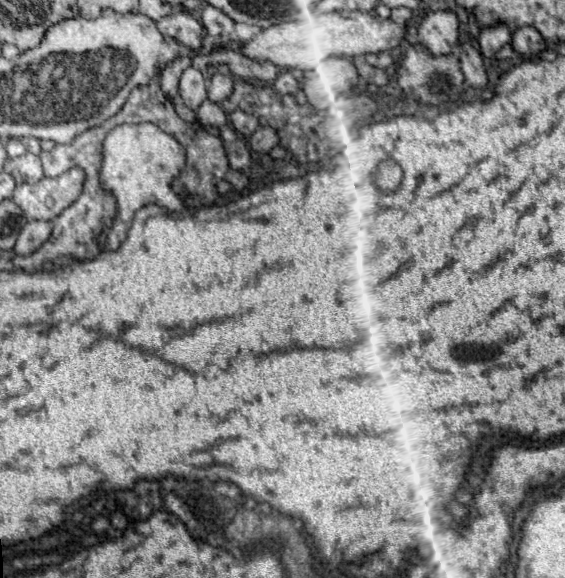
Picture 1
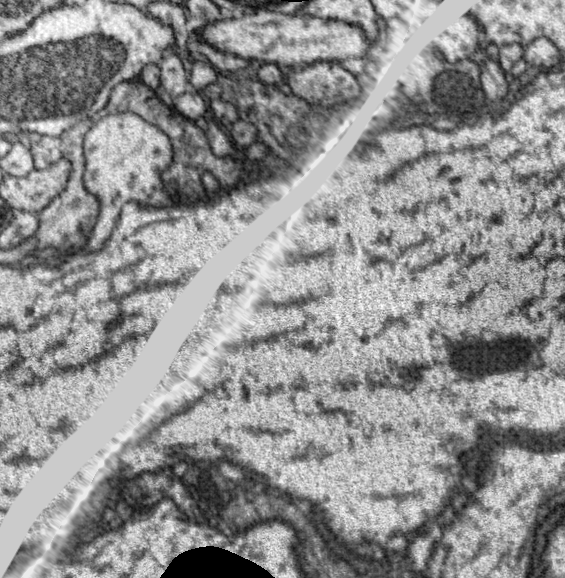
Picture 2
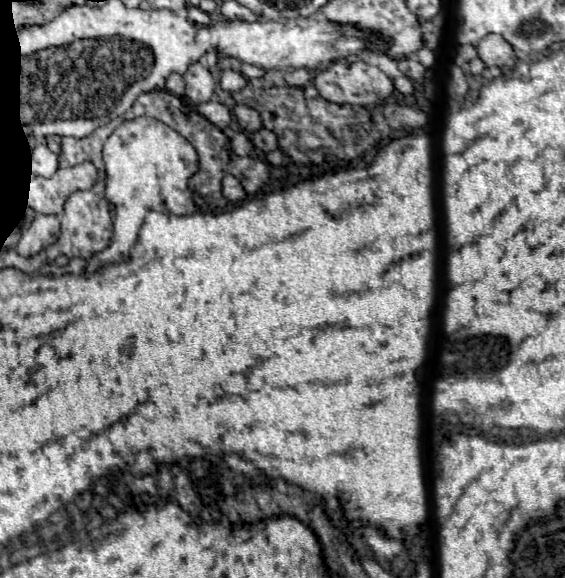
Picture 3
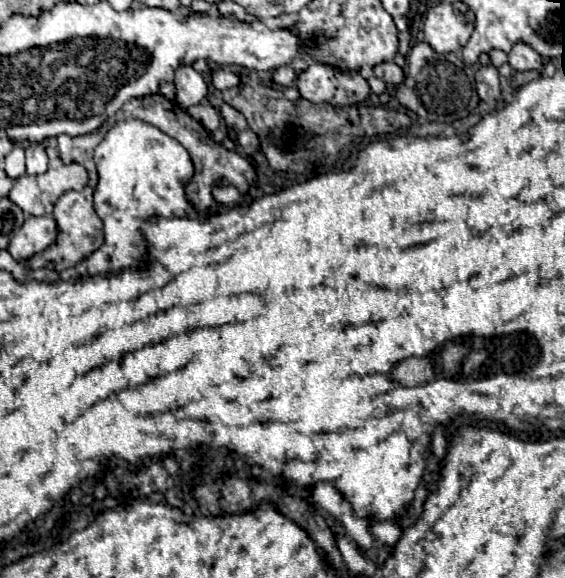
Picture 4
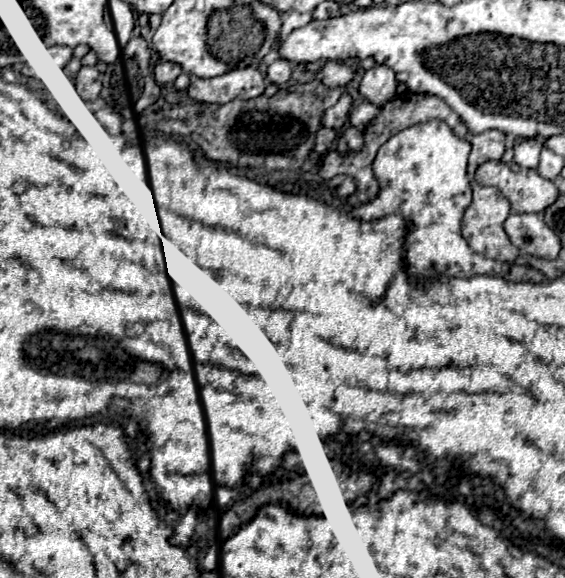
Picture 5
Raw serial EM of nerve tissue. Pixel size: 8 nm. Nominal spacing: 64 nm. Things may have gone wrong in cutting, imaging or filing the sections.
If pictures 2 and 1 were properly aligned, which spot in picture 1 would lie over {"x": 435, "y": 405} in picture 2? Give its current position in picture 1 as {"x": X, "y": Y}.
{"x": 422, "y": 399}

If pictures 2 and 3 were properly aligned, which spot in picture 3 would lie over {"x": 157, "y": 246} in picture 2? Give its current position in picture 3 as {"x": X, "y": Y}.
{"x": 178, "y": 249}

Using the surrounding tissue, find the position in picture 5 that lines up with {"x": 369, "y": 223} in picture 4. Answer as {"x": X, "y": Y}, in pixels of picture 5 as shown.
{"x": 194, "y": 218}

